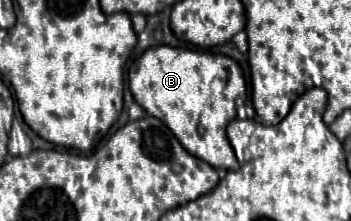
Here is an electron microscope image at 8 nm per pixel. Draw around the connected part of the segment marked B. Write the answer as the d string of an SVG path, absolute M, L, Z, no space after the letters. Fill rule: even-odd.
M152 46L130 66L128 86L134 100L160 118L192 156L214 168L238 168L226 138L226 124L236 118L236 108L246 100L246 82L236 60L208 50Z

